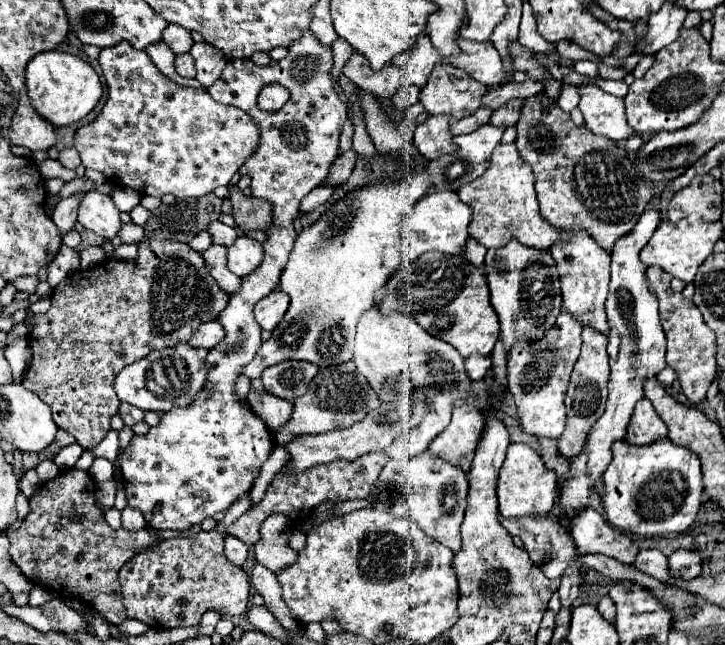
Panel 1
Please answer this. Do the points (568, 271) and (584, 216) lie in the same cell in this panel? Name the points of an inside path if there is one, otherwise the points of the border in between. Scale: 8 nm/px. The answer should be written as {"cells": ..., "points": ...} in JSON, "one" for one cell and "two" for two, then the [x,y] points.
{"cells":"two","points":[[561,230],[585,231],[589,236],[593,237],[593,240],[600,247],[603,247],[605,252],[611,255]]}

